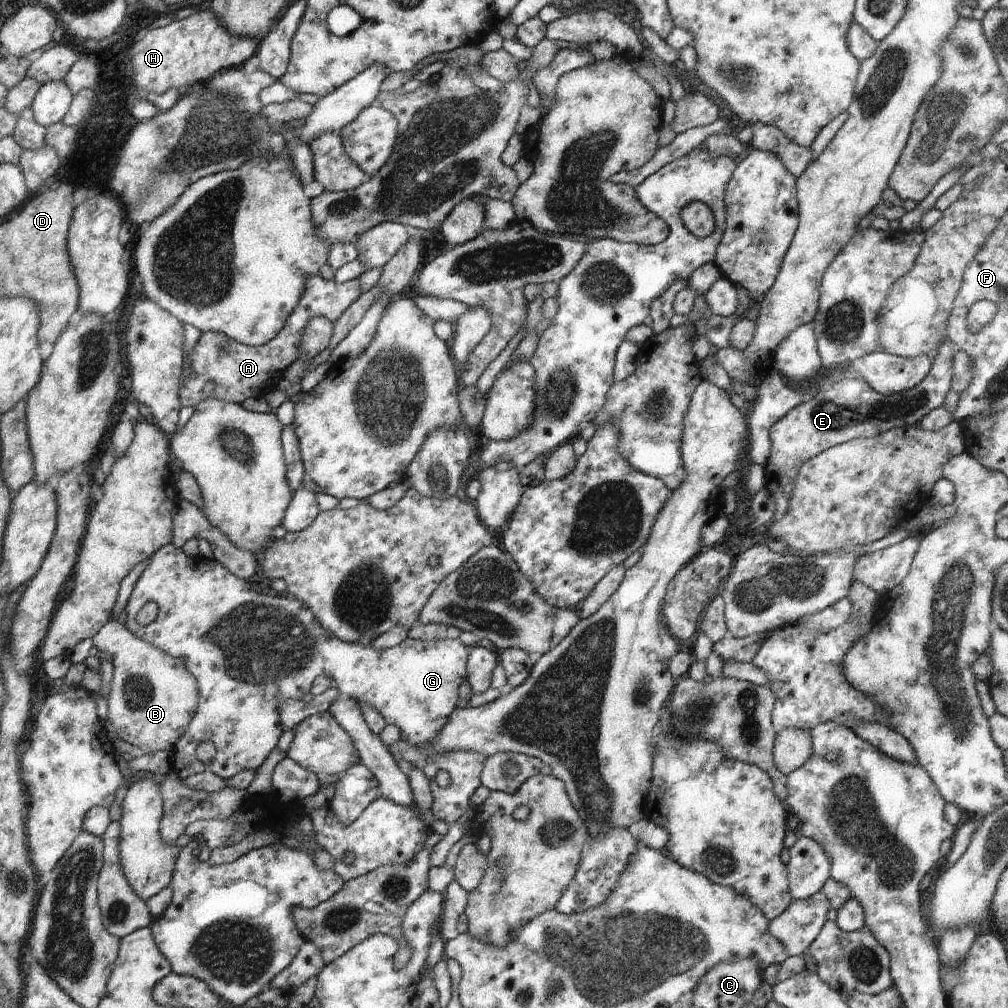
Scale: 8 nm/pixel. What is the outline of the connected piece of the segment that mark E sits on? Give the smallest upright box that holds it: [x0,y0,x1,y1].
[764,341,953,521]

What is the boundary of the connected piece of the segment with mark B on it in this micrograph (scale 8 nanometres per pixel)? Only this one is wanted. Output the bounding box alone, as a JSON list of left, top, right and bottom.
[94,619,198,754]

